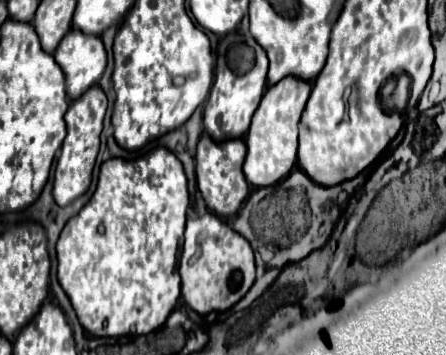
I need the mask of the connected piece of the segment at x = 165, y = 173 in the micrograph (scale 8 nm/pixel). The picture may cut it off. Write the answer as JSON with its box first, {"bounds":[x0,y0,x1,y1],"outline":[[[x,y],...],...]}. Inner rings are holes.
{"bounds":[56,148,190,338],"outline":[[[156,148],[156,152],[140,158],[140,166],[136,166],[136,162],[122,160],[122,158],[110,158],[102,164],[100,180],[98,180],[98,188],[96,188],[94,196],[74,218],[70,218],[66,222],[66,226],[64,226],[64,230],[62,230],[58,239],[58,244],[56,244],[58,282],[64,288],[66,296],[70,298],[72,308],[76,310],[76,316],[78,316],[78,320],[80,320],[80,324],[86,332],[90,332],[92,336],[98,336],[98,338],[102,338],[102,336],[128,336],[128,334],[140,336],[140,334],[148,334],[148,332],[160,328],[166,322],[166,318],[170,316],[172,308],[176,306],[176,302],[181,295],[181,278],[176,269],[176,252],[178,252],[178,241],[179,247],[182,245],[188,206],[190,206],[190,200],[188,200],[188,188],[186,188],[186,176],[184,176],[182,164],[168,148]]]}

